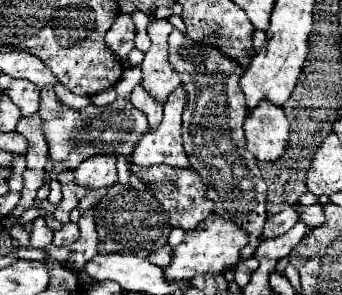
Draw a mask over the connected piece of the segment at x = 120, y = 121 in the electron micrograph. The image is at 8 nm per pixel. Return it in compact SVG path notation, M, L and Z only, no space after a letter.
M140 65L134 69L126 69L122 79L116 85L116 101L106 105L106 107L96 107L96 105L88 105L82 111L70 111L68 107L64 107L56 95L52 87L42 87L40 93L40 111L38 115L44 121L44 135L50 147L50 159L56 161L64 161L68 169L76 169L84 159L92 157L92 155L100 155L100 153L108 153L108 155L132 155L134 147L138 145L138 141L142 139L142 135L148 129L148 119L146 113L136 109L130 101L130 93L132 89L142 81L142 71Z

